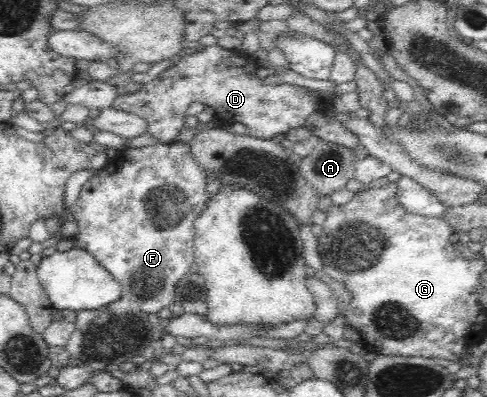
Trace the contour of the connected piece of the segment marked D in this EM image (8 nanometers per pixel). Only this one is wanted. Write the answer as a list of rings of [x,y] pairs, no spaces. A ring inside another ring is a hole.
[[[218,45],[200,48],[195,54],[181,58],[175,66],[162,72],[153,81],[144,84],[138,94],[123,96],[119,92],[112,107],[126,113],[131,113],[145,121],[145,133],[151,138],[157,140],[157,145],[172,145],[179,140],[179,133],[186,128],[185,119],[188,115],[188,108],[193,102],[201,102],[205,107],[211,107],[215,110],[219,118],[225,122],[241,122],[245,124],[247,133],[255,138],[271,139],[277,134],[289,134],[295,128],[305,126],[307,116],[313,112],[322,111],[320,107],[314,104],[314,101],[301,87],[290,84],[278,84],[277,86],[263,86],[257,79],[255,71],[260,65],[247,55],[241,54],[239,50],[225,50]]]

